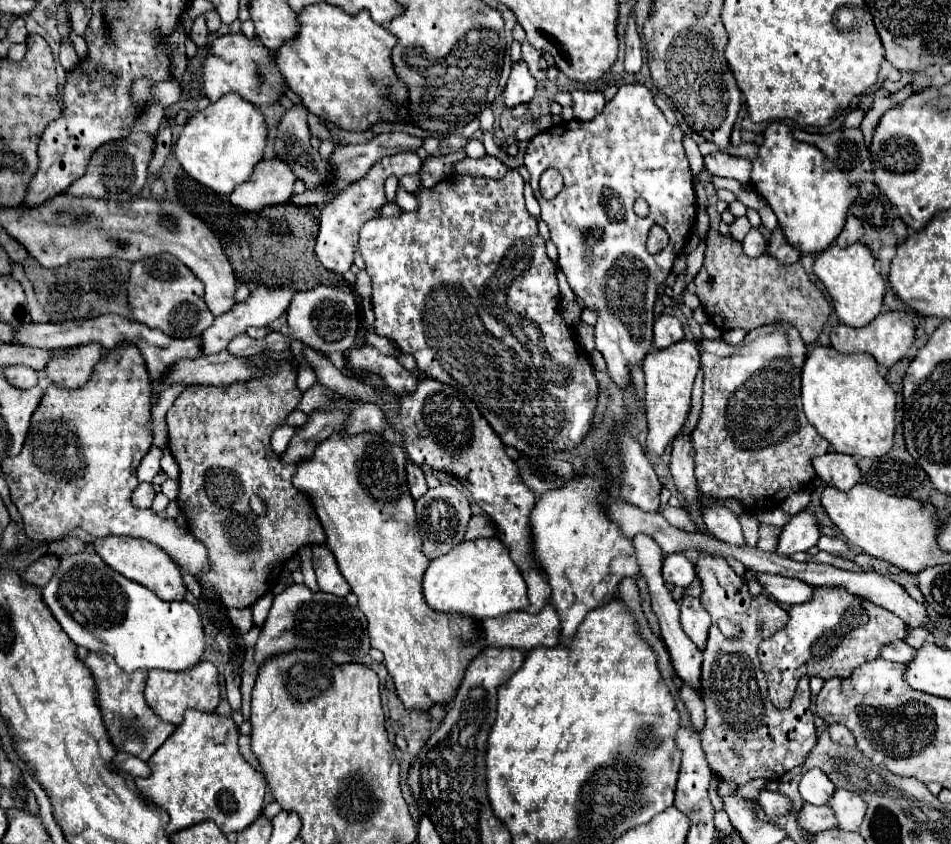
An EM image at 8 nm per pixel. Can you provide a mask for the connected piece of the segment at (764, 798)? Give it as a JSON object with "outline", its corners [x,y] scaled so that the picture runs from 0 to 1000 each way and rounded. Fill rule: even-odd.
{"outline":[[[801,937],[797,944],[797,951],[801,954],[805,968],[814,968],[814,966],[824,966],[831,963],[831,949],[826,944],[822,944],[816,937]]]}

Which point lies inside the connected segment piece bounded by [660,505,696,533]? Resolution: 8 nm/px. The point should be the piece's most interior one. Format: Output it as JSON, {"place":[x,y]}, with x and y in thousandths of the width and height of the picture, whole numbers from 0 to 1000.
{"place":[714,614]}

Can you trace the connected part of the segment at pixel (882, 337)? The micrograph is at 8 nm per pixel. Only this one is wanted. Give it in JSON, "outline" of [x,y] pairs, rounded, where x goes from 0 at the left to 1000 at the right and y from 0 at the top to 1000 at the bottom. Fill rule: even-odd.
{"outline":[[[932,368],[904,390],[890,385],[875,387],[873,406],[883,418],[915,418],[925,435],[938,435],[942,428],[946,428],[953,421],[955,411],[961,406],[961,383],[959,376],[951,368]]]}

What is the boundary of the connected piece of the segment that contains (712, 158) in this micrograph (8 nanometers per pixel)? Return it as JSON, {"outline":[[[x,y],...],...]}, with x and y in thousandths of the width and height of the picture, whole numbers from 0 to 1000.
{"outline":[[[753,179],[740,186],[740,198],[744,205],[755,207],[755,210],[770,210],[776,212],[782,222],[789,219],[789,205],[791,205],[791,193],[780,186],[766,184],[761,179]]]}

